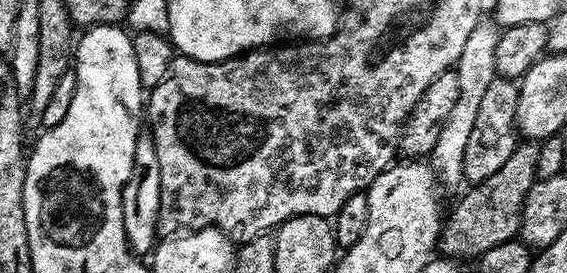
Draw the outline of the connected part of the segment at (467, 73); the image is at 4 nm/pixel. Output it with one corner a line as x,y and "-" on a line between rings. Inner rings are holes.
483,19
472,30
464,51
456,65
458,81
460,82
460,98
456,100
456,107
440,130
440,138
436,138
436,146
432,153
432,164
440,177
441,183
463,183
462,167
464,166
464,150
468,150
468,142
472,138
472,126
476,126
476,114
480,111
480,101
496,78
496,42
498,41
499,25
493,19

